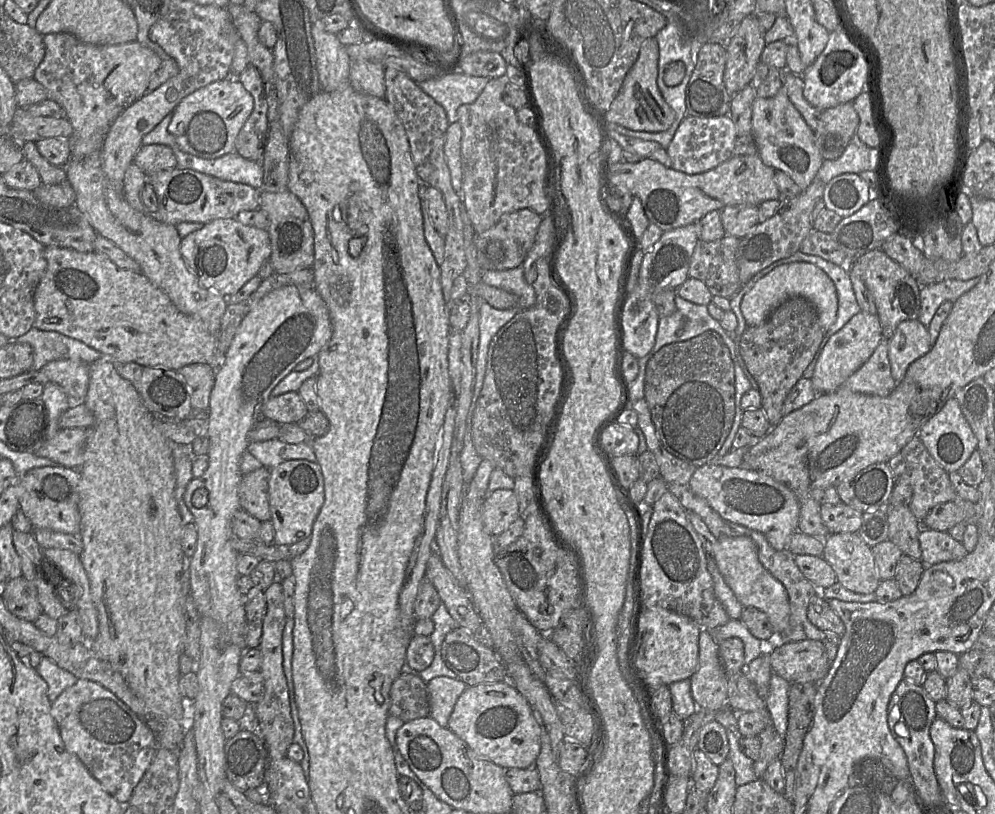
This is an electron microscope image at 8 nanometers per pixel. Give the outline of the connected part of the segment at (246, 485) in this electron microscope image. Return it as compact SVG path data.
M261 467L242 476L239 486L241 507L261 523L270 520L268 482L270 469Z

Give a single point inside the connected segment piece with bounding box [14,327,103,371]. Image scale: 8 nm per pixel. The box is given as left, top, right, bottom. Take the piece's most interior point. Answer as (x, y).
(47, 346)

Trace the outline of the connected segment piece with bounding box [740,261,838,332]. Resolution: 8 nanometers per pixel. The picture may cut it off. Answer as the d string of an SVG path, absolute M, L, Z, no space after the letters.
M791 262L777 266L759 279L742 298L740 309L747 327L762 324L769 315L784 301L792 297L808 300L818 314L819 324L826 332L835 322L838 299L835 285L831 278L819 267L809 262Z

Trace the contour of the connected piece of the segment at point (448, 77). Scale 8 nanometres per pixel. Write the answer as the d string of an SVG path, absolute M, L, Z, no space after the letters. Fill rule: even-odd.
M456 70L439 74L423 82L420 88L446 111L449 124L458 121L457 109L463 104L473 103L492 78L470 76Z

